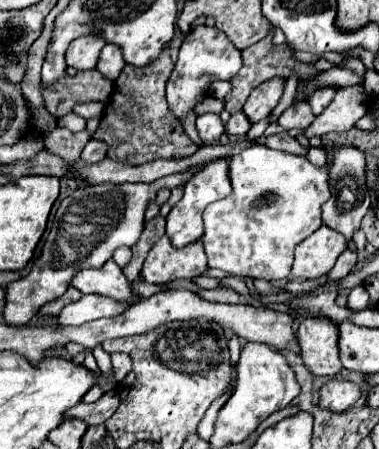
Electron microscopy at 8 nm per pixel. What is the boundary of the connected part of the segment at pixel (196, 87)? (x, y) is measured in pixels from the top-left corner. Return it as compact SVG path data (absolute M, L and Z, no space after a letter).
M206 24L192 28L192 32L188 34L188 38L184 40L184 44L180 48L178 62L166 84L166 100L168 100L170 112L176 118L180 118L187 136L196 145L202 146L202 141L195 127L197 115L194 112L194 106L206 98L210 82L230 80L234 76L234 72L238 72L238 70L240 70L240 50L228 40L228 36L222 30L218 30L216 26L206 26Z

